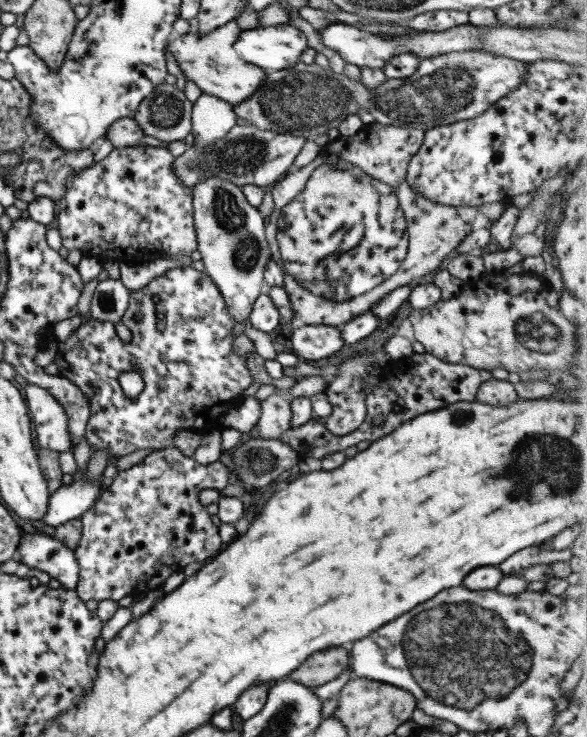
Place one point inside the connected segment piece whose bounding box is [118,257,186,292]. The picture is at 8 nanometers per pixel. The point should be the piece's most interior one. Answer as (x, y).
(133, 277)

